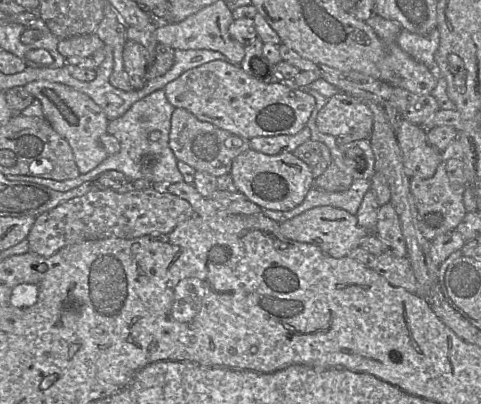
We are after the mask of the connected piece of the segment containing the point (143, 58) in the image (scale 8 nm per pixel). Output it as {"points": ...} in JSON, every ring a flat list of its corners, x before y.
{"points":[[127,40,123,51,124,68,131,85,141,89,146,84,145,75,151,68,154,57,141,44]]}

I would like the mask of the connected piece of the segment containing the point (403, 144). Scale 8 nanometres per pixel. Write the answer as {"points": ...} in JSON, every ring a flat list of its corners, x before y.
{"points":[[403,120,397,130,397,140,407,175,420,179,433,177,442,162,441,152,428,143,427,130]]}

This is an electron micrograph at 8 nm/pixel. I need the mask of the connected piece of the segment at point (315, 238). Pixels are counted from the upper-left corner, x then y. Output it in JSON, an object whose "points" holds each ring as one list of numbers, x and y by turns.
{"points":[[318,206,306,210,290,220,280,223,280,230,285,237,317,246,326,255,333,258,348,256,369,234,369,231,359,225,356,215,333,206]]}

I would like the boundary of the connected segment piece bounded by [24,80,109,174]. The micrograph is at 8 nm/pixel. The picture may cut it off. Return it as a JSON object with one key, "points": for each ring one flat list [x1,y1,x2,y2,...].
{"points":[[45,80,30,82,24,88,41,101,43,117,71,146,80,174,91,171,108,157,100,137,107,133,109,119,87,94,65,84]]}

